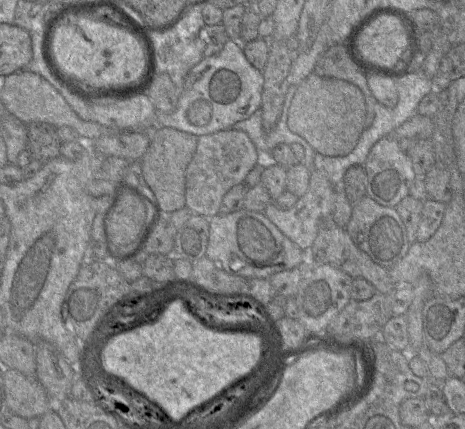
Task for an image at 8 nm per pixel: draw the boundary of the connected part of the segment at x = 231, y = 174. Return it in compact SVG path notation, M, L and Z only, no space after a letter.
M228 129L199 136L195 153L185 174L185 206L194 214L207 219L219 214L224 195L232 187L242 184L249 171L263 159L243 131Z

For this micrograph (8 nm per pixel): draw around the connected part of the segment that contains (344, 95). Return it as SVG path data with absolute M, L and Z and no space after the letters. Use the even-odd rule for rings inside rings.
M312 72L296 87L288 110L287 126L292 133L302 137L316 153L341 157L348 155L355 148L364 130L365 116L365 99L357 86L345 80L323 78Z

